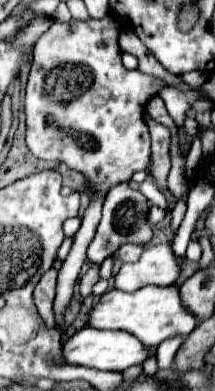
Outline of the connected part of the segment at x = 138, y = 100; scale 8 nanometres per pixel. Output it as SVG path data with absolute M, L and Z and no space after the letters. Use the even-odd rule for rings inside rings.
M111 16L101 20L91 18L87 22L53 22L33 48L33 64L25 94L27 146L41 160L65 162L69 168L79 170L95 190L95 198L91 200L83 216L83 224L75 234L73 248L59 270L55 298L57 328L65 308L69 306L87 256L87 246L99 224L105 194L109 188L131 180L135 172L149 170L151 138L143 114L149 98L159 90L169 88L161 78L147 76L139 70L127 70L121 64L117 38L119 24Z

